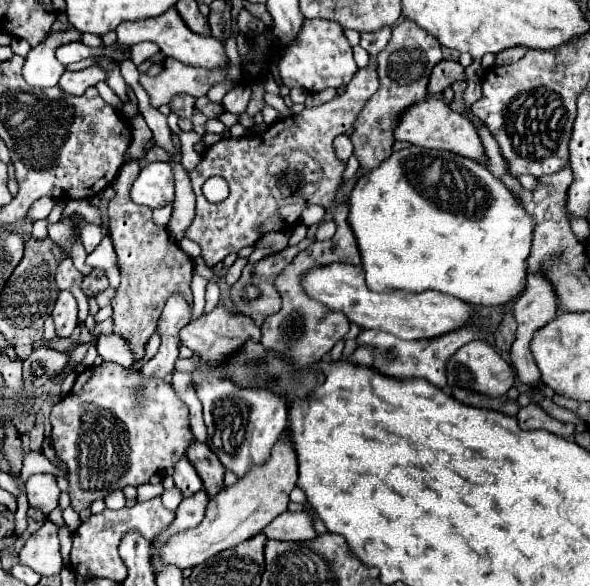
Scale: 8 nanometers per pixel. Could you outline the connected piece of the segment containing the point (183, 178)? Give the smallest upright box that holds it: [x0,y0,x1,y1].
[167,162,195,244]

